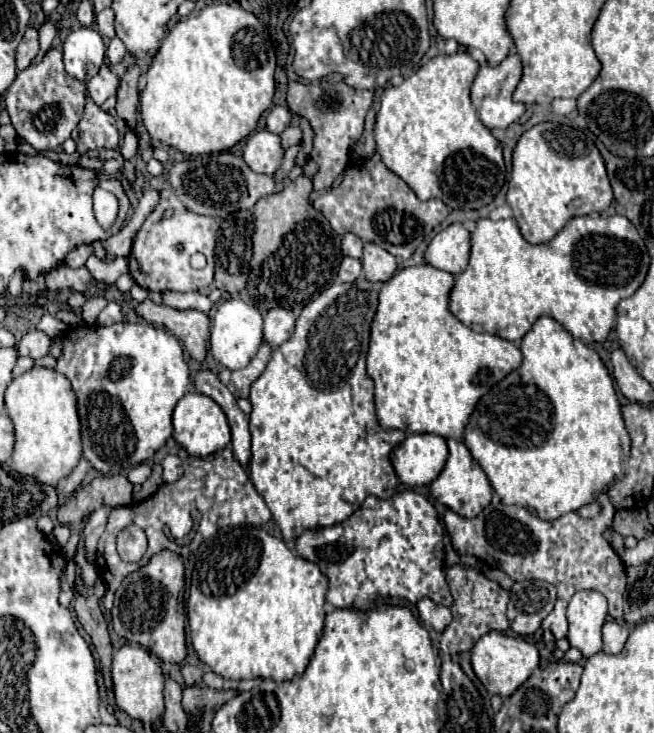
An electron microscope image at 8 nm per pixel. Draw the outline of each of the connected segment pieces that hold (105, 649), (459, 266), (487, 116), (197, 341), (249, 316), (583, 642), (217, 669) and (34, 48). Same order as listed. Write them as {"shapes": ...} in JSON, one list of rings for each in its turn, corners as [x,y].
{"shapes":[[[[77,596],[75,598],[75,612],[77,612],[77,620],[85,628],[85,632],[91,636],[91,642],[93,642],[97,654],[99,654],[107,694],[111,694],[111,686],[113,686],[113,682],[111,682],[111,654],[113,654],[113,646],[111,646],[107,622],[105,622],[105,616],[99,608],[97,598],[95,596]]],[[[451,224],[441,230],[427,246],[425,258],[433,268],[461,274],[469,264],[469,246],[471,246],[471,232],[463,224]]],[[[511,50],[509,56],[497,64],[497,66],[489,66],[489,64],[483,64],[477,72],[477,78],[471,86],[471,100],[473,100],[473,106],[477,108],[477,114],[481,118],[481,122],[493,130],[493,128],[507,128],[509,124],[517,122],[523,112],[525,112],[525,104],[515,104],[513,102],[513,92],[521,80],[521,74],[523,74],[523,62],[521,62],[521,56]]],[[[149,298],[137,306],[137,314],[151,324],[165,326],[177,336],[193,360],[205,362],[207,338],[209,338],[209,316],[199,310],[173,310],[169,306],[157,306]]],[[[227,300],[217,306],[209,338],[209,352],[217,362],[221,362],[229,370],[245,368],[257,354],[261,342],[263,342],[263,316],[255,306],[249,306],[243,300]]],[[[579,590],[573,594],[567,606],[567,620],[569,620],[569,634],[567,640],[573,648],[579,648],[585,658],[601,652],[601,628],[607,618],[607,598],[595,590]]],[[[253,526],[219,530],[201,546],[191,572],[187,618],[193,650],[203,664],[223,678],[271,678],[277,682],[295,680],[305,672],[323,634],[323,606],[327,590],[329,580],[321,574],[319,566],[295,556],[283,540],[271,536],[267,530]]],[[[27,28],[23,40],[17,46],[17,70],[25,70],[39,52],[39,32],[37,28]]]]}

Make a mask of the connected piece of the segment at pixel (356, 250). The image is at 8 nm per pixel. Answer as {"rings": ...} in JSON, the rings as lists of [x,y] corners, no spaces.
{"rings":[[[345,234],[341,250],[343,250],[345,256],[361,258],[363,256],[363,240],[359,236],[355,236],[355,234]]]}

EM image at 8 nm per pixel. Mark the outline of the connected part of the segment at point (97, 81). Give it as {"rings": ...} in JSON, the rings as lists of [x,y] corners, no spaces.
{"rings":[[[101,66],[99,74],[87,82],[89,96],[97,106],[103,106],[103,102],[117,92],[117,86],[119,86],[119,80],[107,66]]]}

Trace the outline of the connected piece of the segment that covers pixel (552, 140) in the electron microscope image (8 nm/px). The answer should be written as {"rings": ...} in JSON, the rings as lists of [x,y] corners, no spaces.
{"rings":[[[543,122],[527,130],[513,152],[513,172],[507,190],[507,204],[513,208],[513,216],[521,228],[523,238],[529,244],[545,244],[563,230],[569,218],[585,216],[591,212],[603,212],[613,202],[613,190],[609,184],[605,160],[597,146],[577,128],[557,122]]]}

